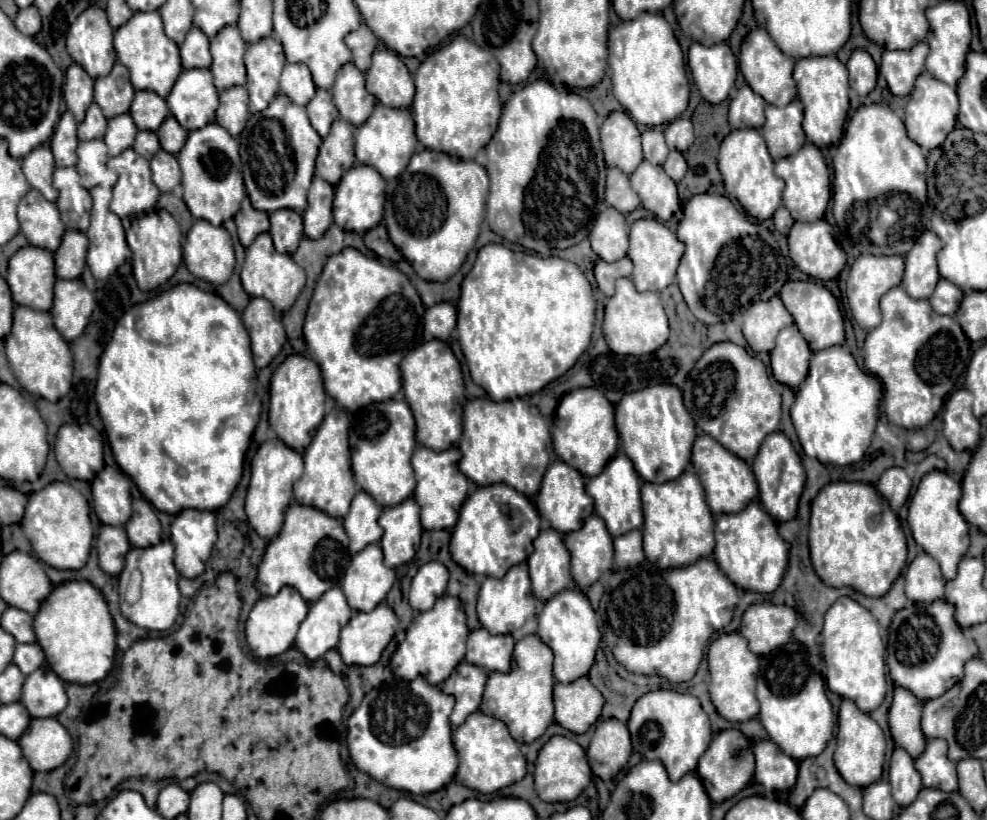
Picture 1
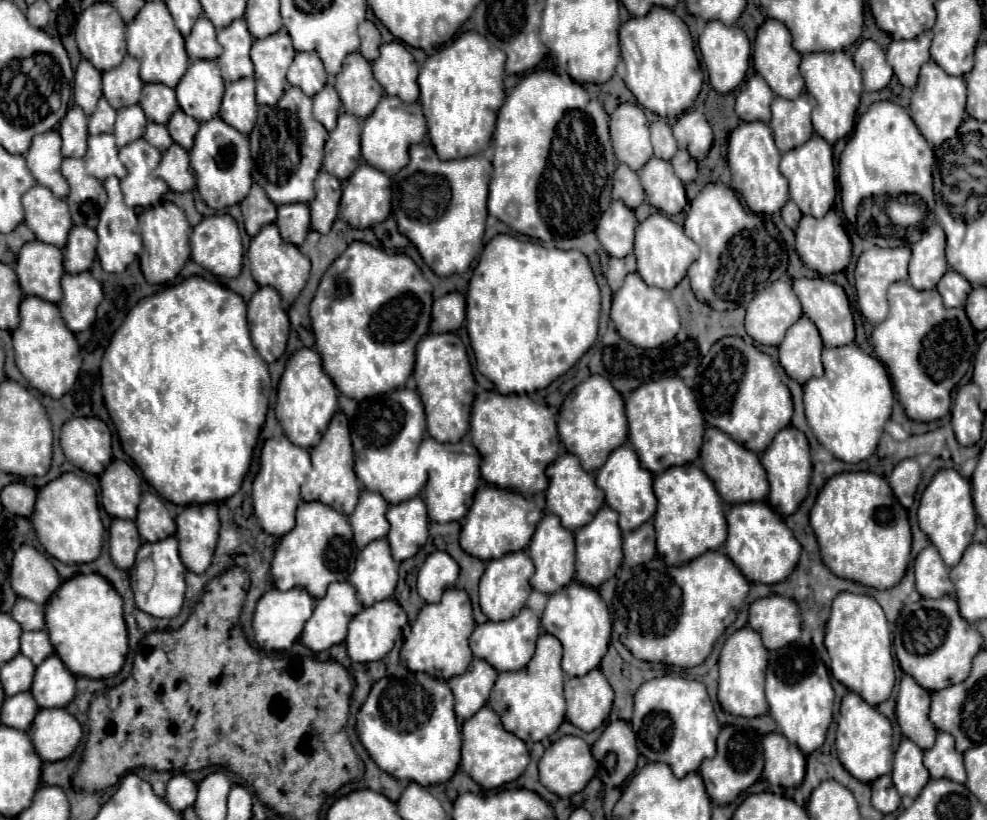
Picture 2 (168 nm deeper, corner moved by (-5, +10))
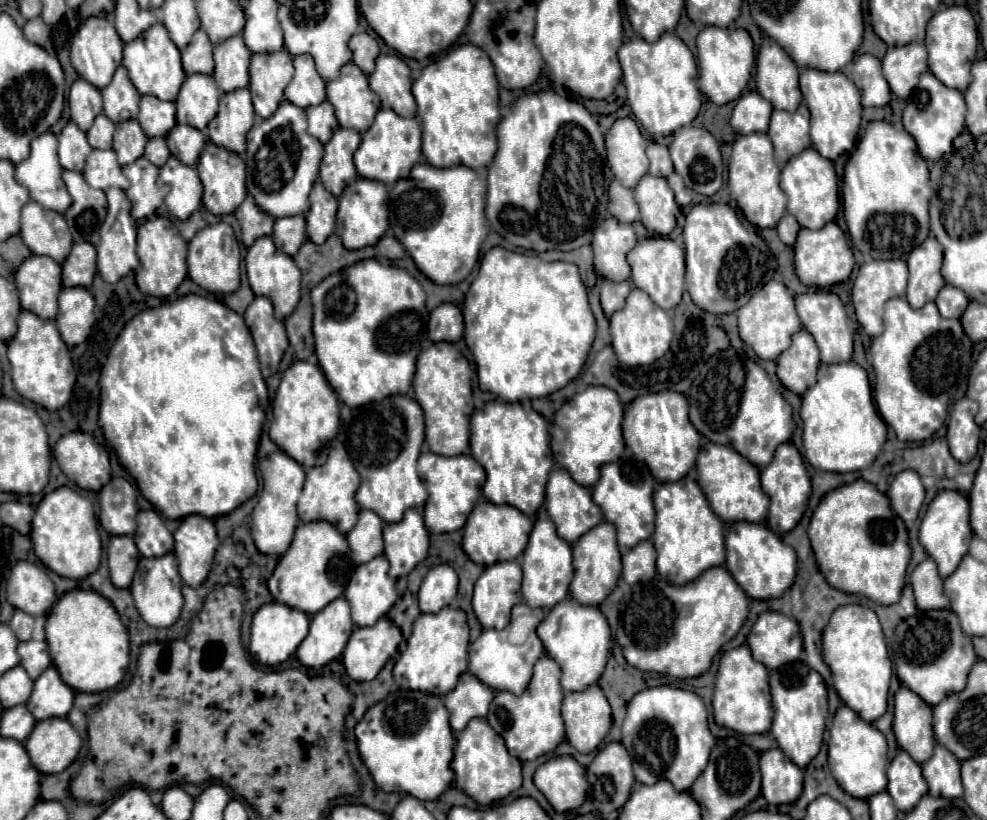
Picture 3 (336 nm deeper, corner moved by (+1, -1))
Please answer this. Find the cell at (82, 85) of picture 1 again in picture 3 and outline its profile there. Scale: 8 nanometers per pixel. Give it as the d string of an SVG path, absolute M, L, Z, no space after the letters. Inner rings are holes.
M78 78L70 88L68 106L70 106L72 122L76 122L86 132L92 126L94 118L102 112L100 90L88 84L86 80Z

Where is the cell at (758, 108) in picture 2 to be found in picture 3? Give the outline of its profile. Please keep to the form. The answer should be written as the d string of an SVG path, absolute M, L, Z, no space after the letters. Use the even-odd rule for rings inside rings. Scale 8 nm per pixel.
M746 92L738 98L730 126L736 134L748 134L748 132L766 132L770 124L772 104L764 100L758 92Z

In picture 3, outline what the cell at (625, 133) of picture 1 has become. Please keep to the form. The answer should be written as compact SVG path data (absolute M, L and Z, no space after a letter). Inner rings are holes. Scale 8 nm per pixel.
M618 118L606 132L608 166L626 188L634 188L648 172L646 140L632 118Z

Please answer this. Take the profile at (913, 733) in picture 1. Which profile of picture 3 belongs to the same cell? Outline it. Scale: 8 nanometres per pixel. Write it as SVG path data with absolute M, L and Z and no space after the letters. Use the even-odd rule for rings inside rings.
M906 686L894 694L894 734L900 748L918 764L932 756L932 708Z

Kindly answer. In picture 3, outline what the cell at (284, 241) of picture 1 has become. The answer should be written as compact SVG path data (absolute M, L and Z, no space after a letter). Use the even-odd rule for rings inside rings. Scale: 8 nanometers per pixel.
M298 214L298 216L278 218L274 222L272 240L274 240L276 248L280 248L284 254L294 256L306 240L306 220L304 220L304 216Z

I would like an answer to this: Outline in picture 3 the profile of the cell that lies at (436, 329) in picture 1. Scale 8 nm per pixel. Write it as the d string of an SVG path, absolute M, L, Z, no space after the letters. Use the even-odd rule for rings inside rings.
M440 304L430 314L428 338L432 342L456 342L464 334L462 312L454 304Z

